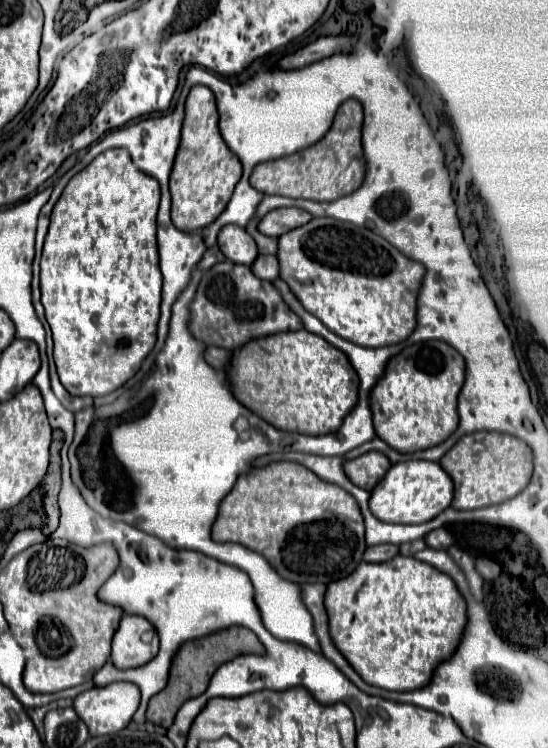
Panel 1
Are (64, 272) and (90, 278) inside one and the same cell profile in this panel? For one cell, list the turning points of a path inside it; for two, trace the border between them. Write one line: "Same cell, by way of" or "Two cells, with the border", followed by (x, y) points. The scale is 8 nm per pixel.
Same cell, by way of (65, 273)

